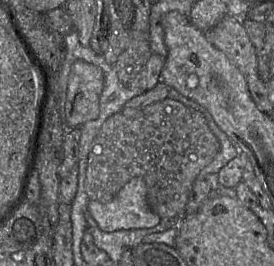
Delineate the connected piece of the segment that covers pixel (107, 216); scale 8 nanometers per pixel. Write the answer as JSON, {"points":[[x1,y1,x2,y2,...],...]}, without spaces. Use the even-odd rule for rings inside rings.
{"points":[[140,177,132,178,110,202,90,200,87,212,97,227,107,233,153,228,162,221,162,218,150,208,147,187]]}

